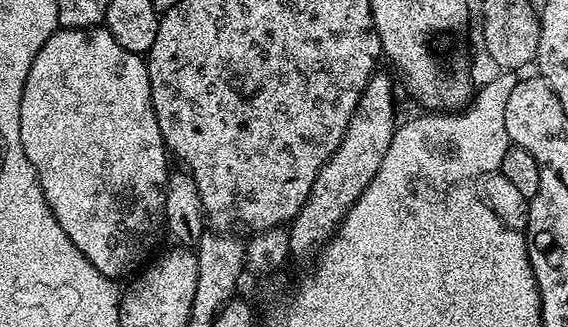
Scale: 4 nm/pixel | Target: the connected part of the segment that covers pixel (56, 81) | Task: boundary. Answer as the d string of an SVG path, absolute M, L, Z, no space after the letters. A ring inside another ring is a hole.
M102 26L64 27L54 31L49 37L49 41L45 41L45 45L41 45L41 49L29 69L29 77L25 81L25 89L21 97L21 145L25 149L25 157L29 157L29 161L33 165L35 176L39 178L39 184L45 193L45 201L49 205L49 209L53 209L53 217L57 217L61 229L65 229L69 241L73 241L73 245L81 249L81 253L85 253L89 262L103 275L120 277L119 275L125 274L126 271L134 272L148 258L148 256L146 257L147 251L153 250L158 245L159 238L162 235L164 237L165 189L169 174L169 167L167 167L169 152L155 116L155 108L151 105L151 86L147 76L147 64L129 49L117 45L115 38Z

